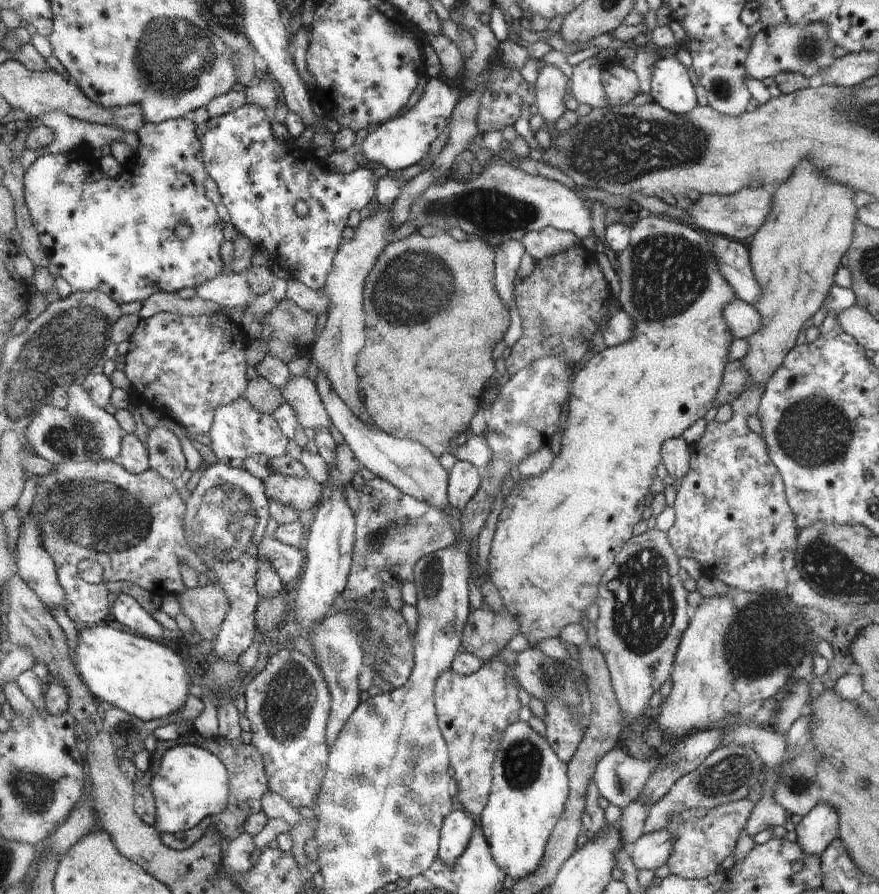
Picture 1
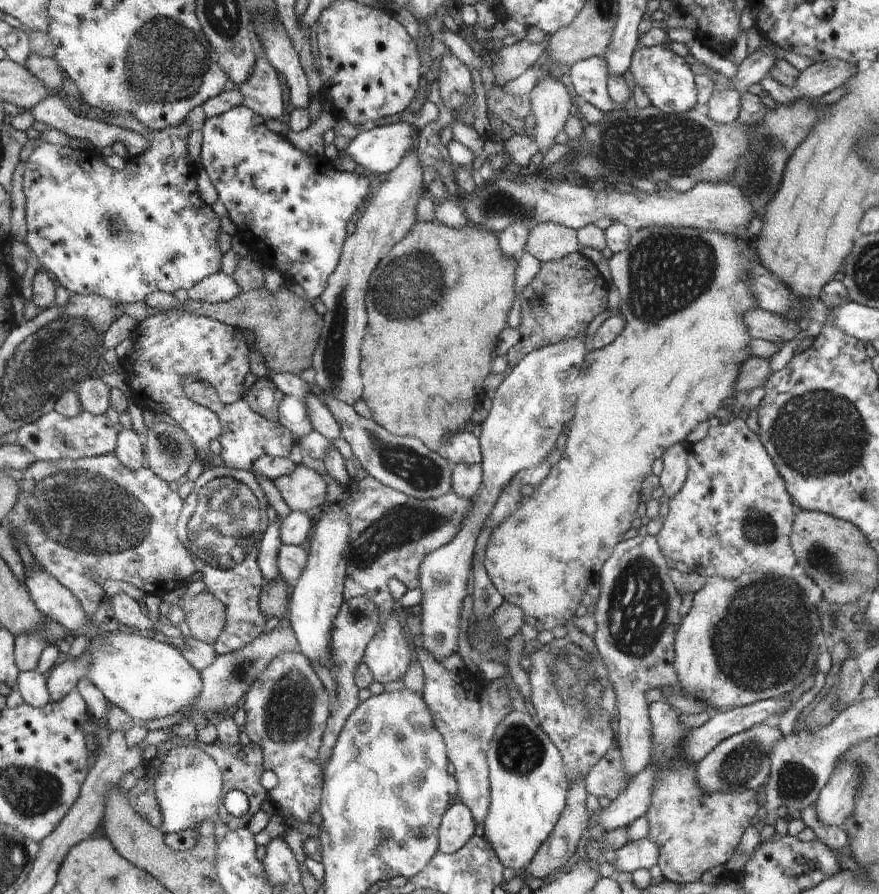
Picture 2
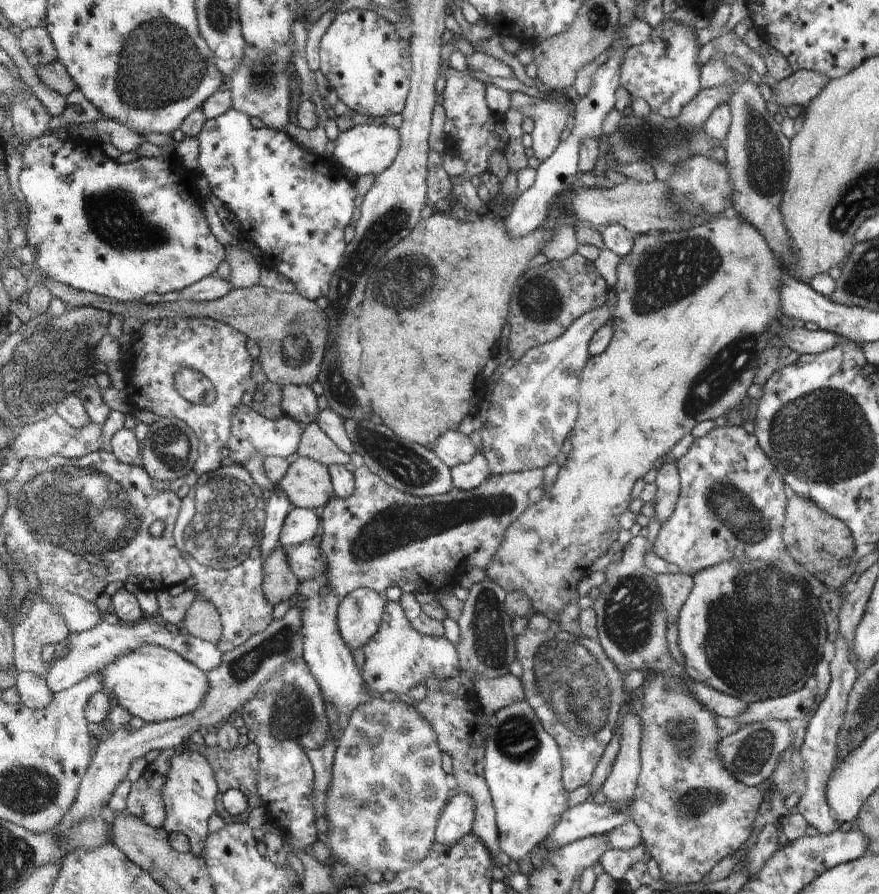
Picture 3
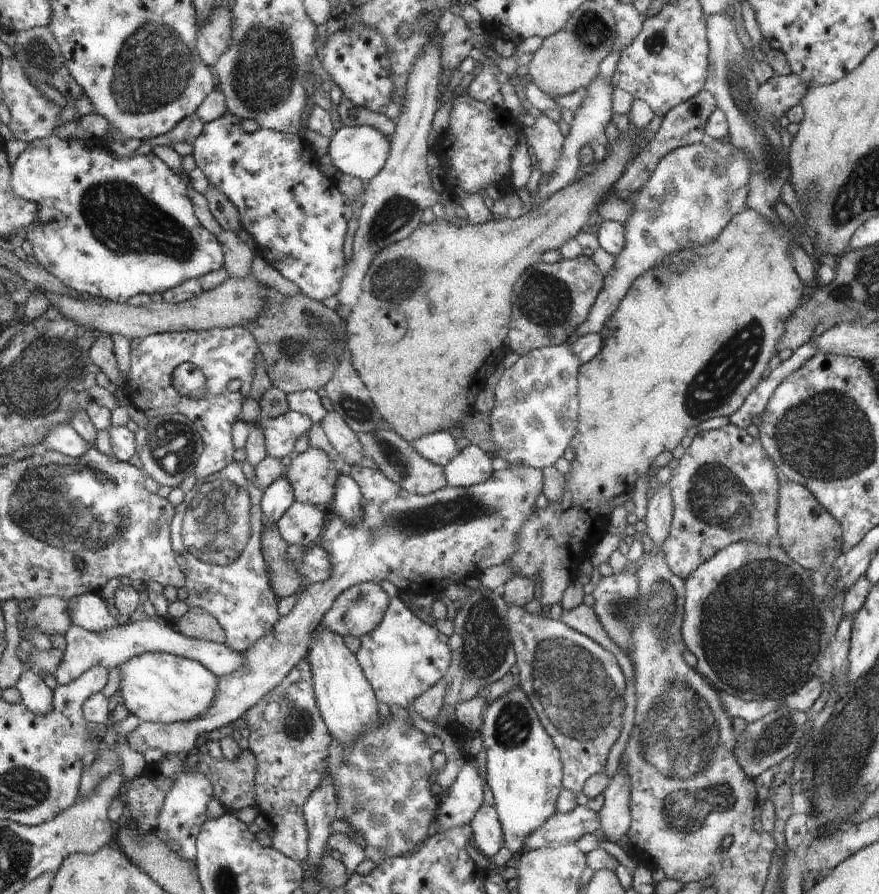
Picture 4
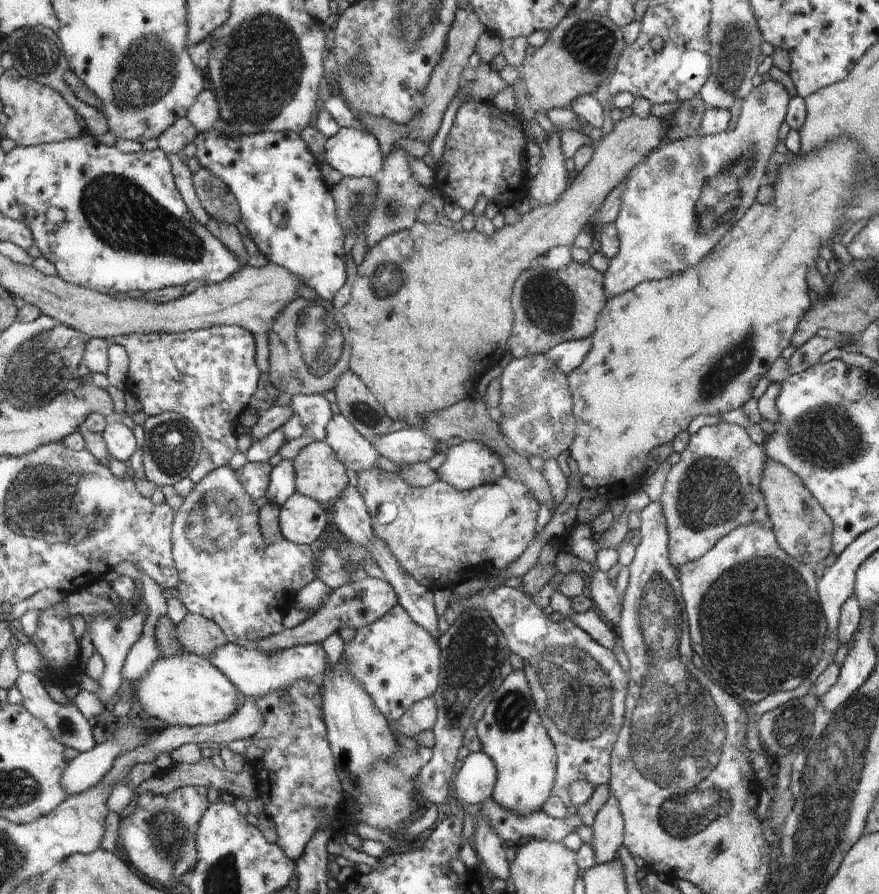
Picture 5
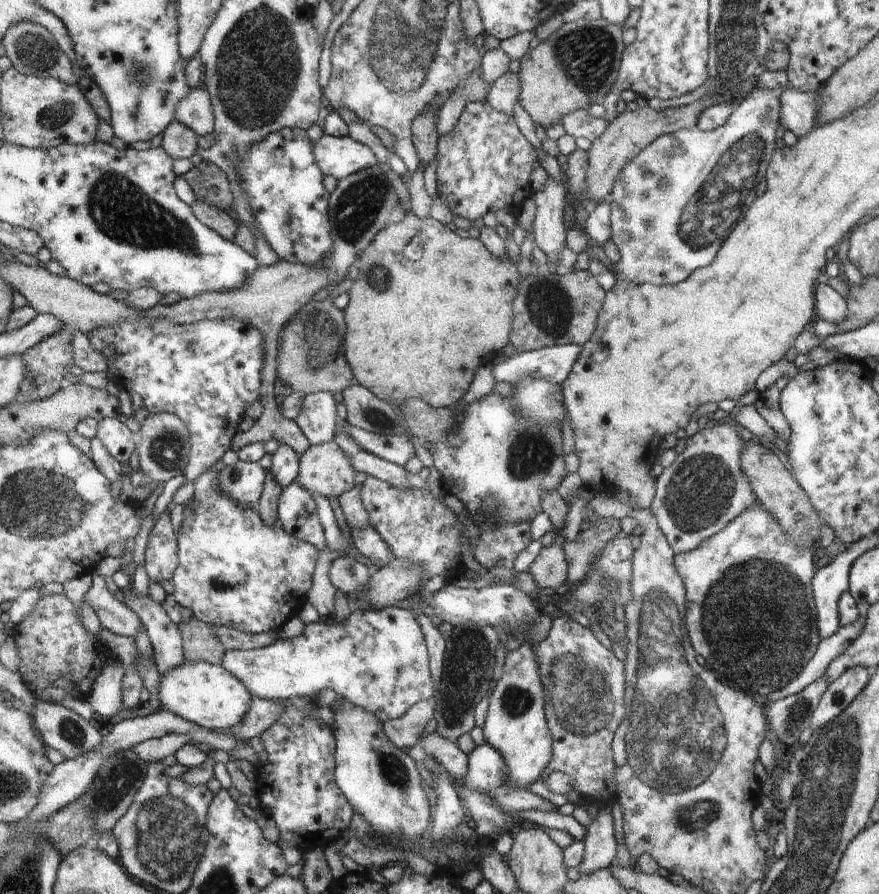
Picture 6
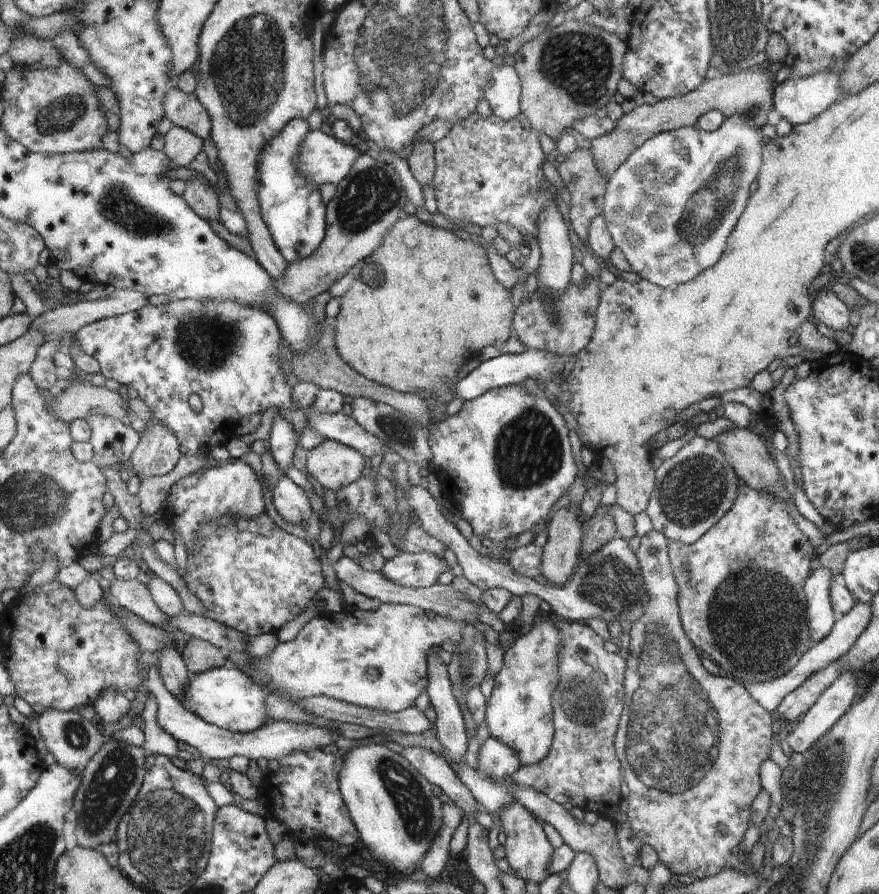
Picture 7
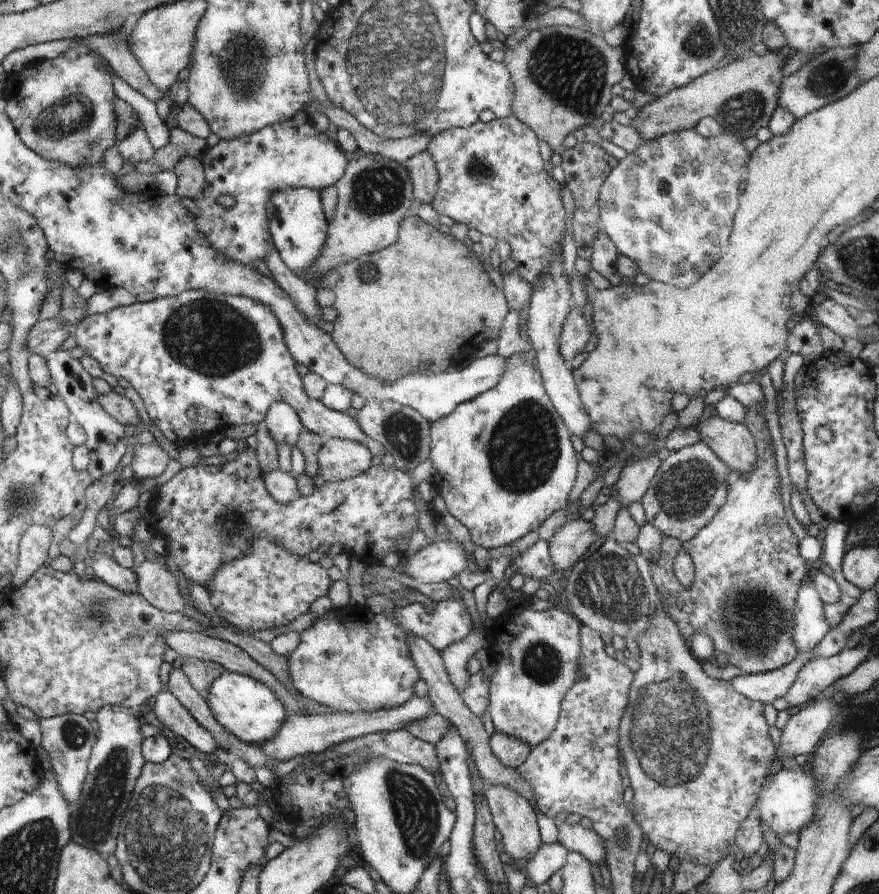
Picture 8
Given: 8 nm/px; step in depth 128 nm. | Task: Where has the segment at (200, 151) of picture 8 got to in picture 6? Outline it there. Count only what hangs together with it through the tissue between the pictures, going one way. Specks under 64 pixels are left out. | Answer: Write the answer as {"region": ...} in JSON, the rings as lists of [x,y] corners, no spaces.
{"region":[[[175,120],[166,130],[162,146],[166,147],[170,156],[176,158],[192,158],[198,150],[199,134],[187,124]]]}

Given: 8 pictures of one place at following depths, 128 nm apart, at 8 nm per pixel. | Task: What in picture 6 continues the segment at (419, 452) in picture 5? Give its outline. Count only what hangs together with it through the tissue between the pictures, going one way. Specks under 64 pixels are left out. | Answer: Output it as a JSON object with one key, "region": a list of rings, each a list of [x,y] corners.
{"region":[[[350,424],[349,433],[360,443],[360,446],[364,447],[364,450],[403,467],[412,456],[416,455],[416,449],[408,433],[398,436],[377,435],[358,427],[352,427]]]}

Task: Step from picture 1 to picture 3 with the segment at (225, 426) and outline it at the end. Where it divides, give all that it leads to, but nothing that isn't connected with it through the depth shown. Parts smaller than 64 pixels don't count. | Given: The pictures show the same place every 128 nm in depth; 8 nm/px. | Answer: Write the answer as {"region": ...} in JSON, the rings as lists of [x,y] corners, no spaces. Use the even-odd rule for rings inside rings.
{"region":[[[184,367],[177,372],[175,385],[183,397],[197,405],[212,402],[208,400],[208,396],[212,396],[212,390],[216,390],[211,378],[190,367]],[[244,403],[236,408],[232,424],[234,426],[232,426],[232,436],[230,436],[231,457],[238,464],[241,463],[241,459],[248,460],[252,455],[262,455],[264,457],[274,455],[286,459],[290,454],[296,453],[296,448],[299,447],[298,438],[304,432],[304,425],[290,417],[282,416],[282,418],[273,421],[258,414],[252,407],[247,407]]]}

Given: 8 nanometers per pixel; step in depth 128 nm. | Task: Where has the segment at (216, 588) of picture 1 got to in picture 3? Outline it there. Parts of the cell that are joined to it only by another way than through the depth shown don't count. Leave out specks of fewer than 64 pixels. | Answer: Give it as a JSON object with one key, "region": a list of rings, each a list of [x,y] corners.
{"region":[[[198,597],[189,608],[185,624],[190,634],[219,644],[225,634],[225,623],[214,601]]]}

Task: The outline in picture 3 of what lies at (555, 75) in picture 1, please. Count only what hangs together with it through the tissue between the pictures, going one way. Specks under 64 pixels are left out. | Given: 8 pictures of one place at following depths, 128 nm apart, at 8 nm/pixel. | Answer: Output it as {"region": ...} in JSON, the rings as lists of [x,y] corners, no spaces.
{"region":[[[516,91],[511,94],[512,107],[519,108],[524,116],[534,120],[531,147],[540,162],[546,160],[561,143],[560,134],[571,115],[569,100],[560,92],[551,92],[545,98],[537,98]]]}

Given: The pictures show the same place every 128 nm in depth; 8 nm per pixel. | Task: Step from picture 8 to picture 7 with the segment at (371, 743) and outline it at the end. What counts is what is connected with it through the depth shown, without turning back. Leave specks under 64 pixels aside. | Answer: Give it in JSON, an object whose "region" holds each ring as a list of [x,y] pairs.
{"region":[[[405,747],[400,754],[408,759],[410,764],[430,781],[430,784],[437,784],[440,793],[456,803],[464,813],[478,813],[475,811],[477,800],[474,795],[442,756],[418,747]]]}

